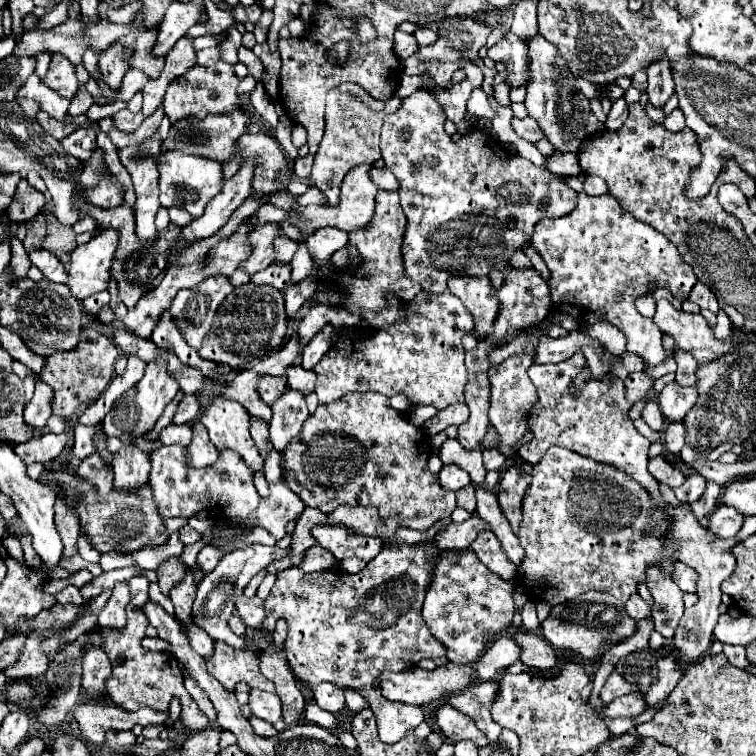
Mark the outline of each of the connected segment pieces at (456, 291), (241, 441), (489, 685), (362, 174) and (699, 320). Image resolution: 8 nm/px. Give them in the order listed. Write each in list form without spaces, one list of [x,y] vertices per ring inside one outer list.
[[[450,278],[448,288],[472,314],[476,332],[486,338],[492,332],[492,322],[498,312],[498,296],[490,284],[490,278]]]
[[[214,396],[202,410],[202,424],[208,428],[210,440],[218,450],[230,448],[238,452],[252,470],[262,468],[264,458],[250,436],[250,414],[240,402]]]
[[[480,682],[480,684],[474,684],[468,690],[456,694],[456,696],[450,696],[446,700],[460,712],[474,718],[476,726],[486,732],[490,742],[494,742],[500,736],[500,726],[492,720],[492,714],[490,714],[490,708],[492,708],[492,702],[496,700],[498,688],[500,686],[496,686],[496,682]]]
[[[362,162],[360,166],[354,166],[346,178],[344,178],[344,184],[342,184],[342,194],[340,194],[340,204],[338,208],[320,208],[320,206],[306,206],[306,208],[294,208],[298,214],[306,216],[308,222],[304,224],[304,228],[300,230],[302,234],[312,234],[314,230],[318,228],[324,228],[324,226],[336,226],[340,230],[358,230],[358,228],[364,228],[372,214],[374,214],[374,208],[376,208],[376,194],[378,194],[378,186],[372,182],[370,178],[370,170],[372,170],[372,164],[366,164]]]
[[[666,298],[656,302],[656,314],[652,320],[662,332],[674,338],[680,350],[690,352],[698,362],[716,360],[738,344],[734,336],[726,342],[716,340],[702,314],[686,314],[674,308]]]

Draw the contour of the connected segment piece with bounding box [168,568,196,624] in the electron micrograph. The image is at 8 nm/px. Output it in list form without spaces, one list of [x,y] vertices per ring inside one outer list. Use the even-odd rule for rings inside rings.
[[[186,568],[186,576],[184,576],[182,584],[176,584],[172,588],[172,594],[168,594],[168,596],[174,604],[176,618],[180,618],[186,624],[192,624],[192,602],[196,596],[196,584],[194,584],[194,576],[192,576],[190,568]]]

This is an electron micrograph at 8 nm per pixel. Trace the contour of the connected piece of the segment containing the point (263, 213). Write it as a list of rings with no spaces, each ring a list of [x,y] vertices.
[[[262,204],[254,214],[260,214],[260,222],[256,222],[258,226],[266,224],[266,222],[284,222],[286,220],[286,212],[282,208],[276,208],[272,204]]]

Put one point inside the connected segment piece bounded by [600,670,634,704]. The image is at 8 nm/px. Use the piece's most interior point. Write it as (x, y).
(615, 686)

